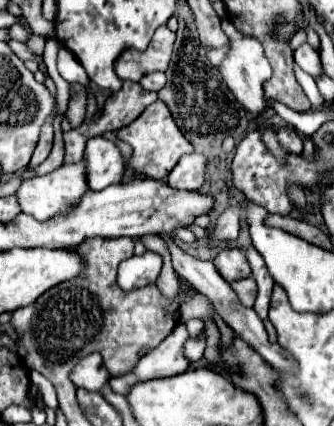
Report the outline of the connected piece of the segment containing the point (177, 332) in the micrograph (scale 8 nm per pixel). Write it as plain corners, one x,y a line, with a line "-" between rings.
184,323
178,327
152,351
148,351
132,373
110,377
110,387
114,393
126,395
134,381
146,381
154,377
170,377
190,369
190,359
184,355
184,343
188,341
188,331

